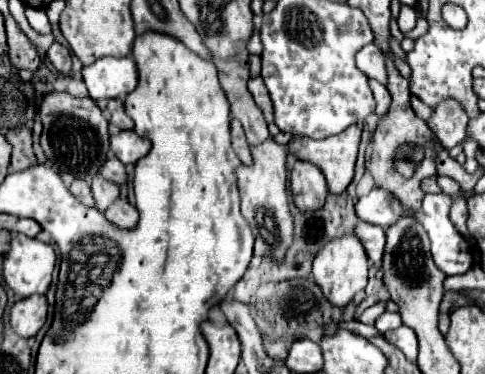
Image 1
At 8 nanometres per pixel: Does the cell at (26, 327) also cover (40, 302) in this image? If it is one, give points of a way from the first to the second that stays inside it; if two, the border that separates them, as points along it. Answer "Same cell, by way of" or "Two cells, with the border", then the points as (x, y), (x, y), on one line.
Same cell, by way of (28, 313)

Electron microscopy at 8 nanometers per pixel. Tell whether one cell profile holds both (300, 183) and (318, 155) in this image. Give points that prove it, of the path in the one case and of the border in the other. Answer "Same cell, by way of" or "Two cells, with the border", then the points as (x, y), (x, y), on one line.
Two cells, with the border (296, 160), (309, 161), (309, 163), (319, 167), (327, 180), (330, 194)

